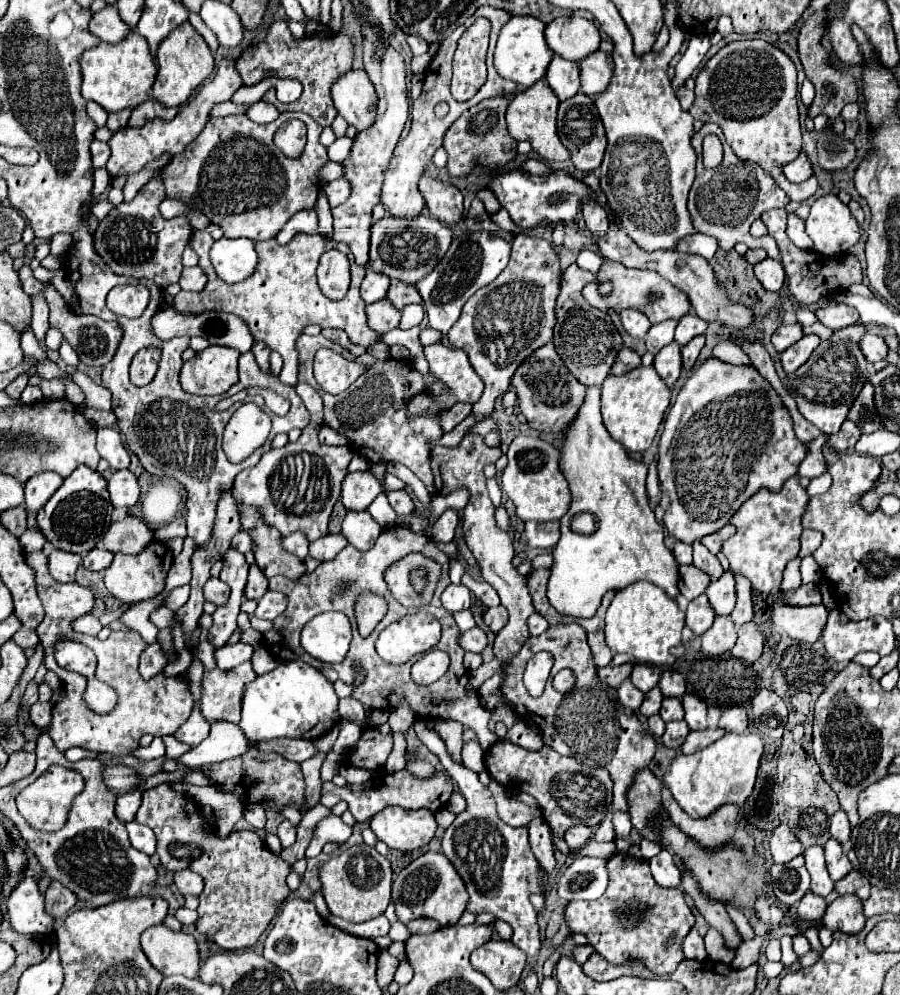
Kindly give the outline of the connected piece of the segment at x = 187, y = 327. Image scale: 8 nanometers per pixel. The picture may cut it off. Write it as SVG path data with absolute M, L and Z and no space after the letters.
M168 307L166 311L160 311L156 315L156 319L152 321L152 327L156 331L156 335L160 335L160 339L172 339L172 337L180 337L180 335L188 335L188 337L204 337L208 339L210 345L224 345L224 347L234 347L238 349L240 353L246 353L252 349L252 343L254 343L254 337L248 329L248 325L232 315L232 313L222 313L222 311L204 311L200 315L192 315L192 313L180 313L172 307Z

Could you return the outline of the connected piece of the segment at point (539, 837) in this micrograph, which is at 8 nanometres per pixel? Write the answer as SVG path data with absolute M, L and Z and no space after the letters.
M534 819L528 825L530 831L530 849L534 853L534 857L538 859L540 865L544 865L546 871L554 869L554 847L552 847L552 839L550 839L550 829L544 823L544 819Z

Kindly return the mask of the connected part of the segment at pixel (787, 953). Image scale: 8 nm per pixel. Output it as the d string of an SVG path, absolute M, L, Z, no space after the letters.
M784 935L784 937L780 939L780 943L782 943L782 957L780 963L784 965L784 969L788 969L798 958L792 947L792 937Z

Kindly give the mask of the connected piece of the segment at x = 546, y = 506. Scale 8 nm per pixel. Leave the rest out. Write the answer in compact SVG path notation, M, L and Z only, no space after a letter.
M518 435L508 455L508 465L502 473L502 491L508 499L516 505L516 515L522 521L556 521L560 519L572 501L572 495L568 491L568 481L564 479L560 471L560 451L540 439L540 437L526 437Z

